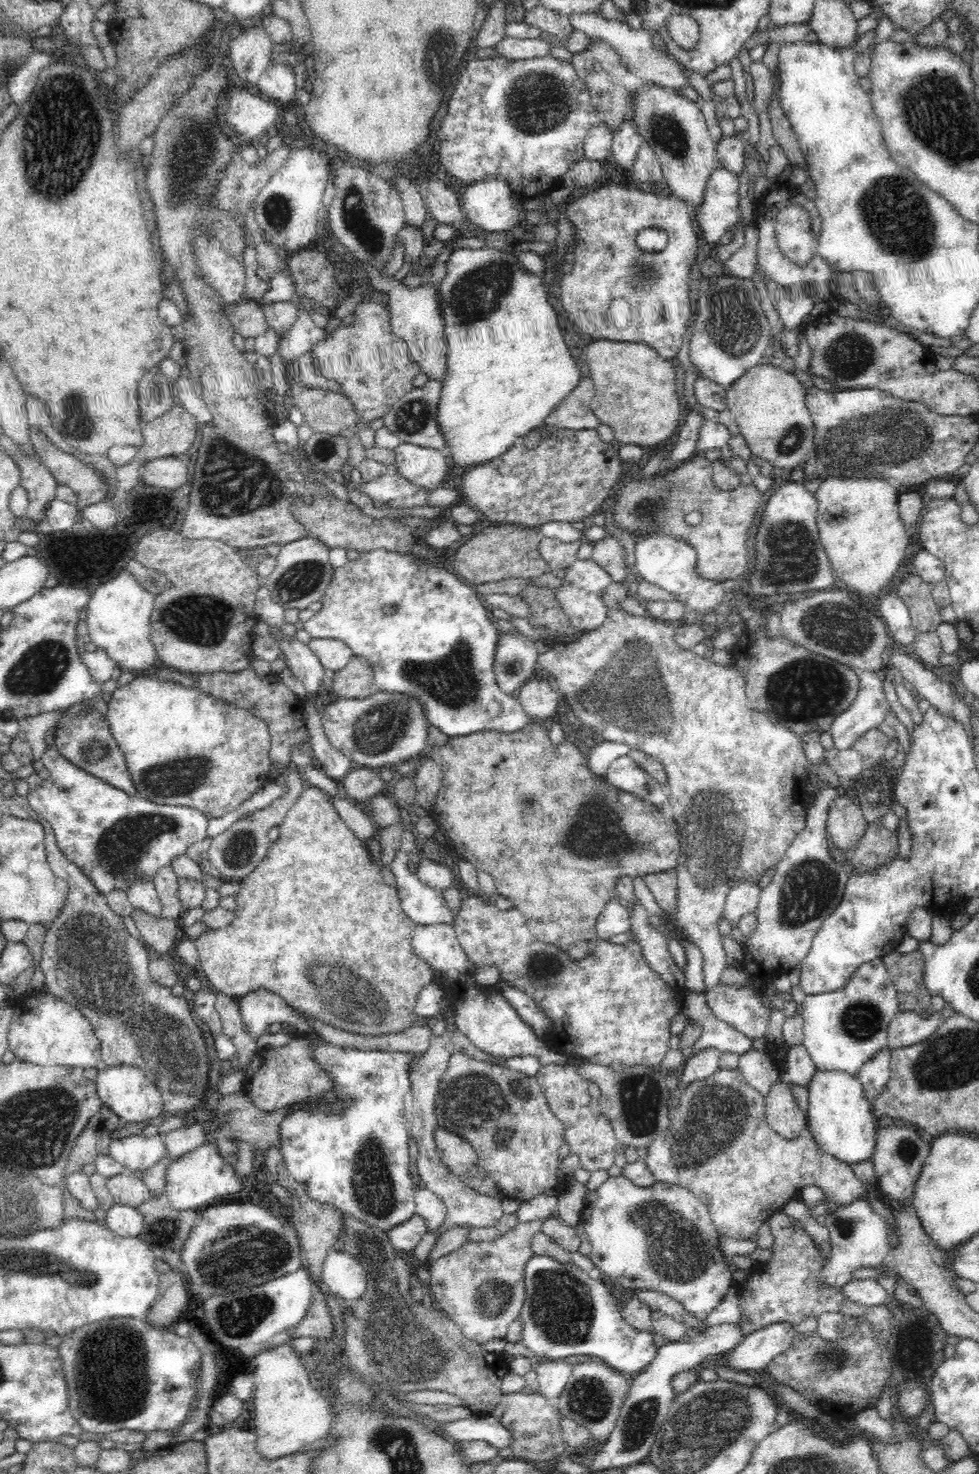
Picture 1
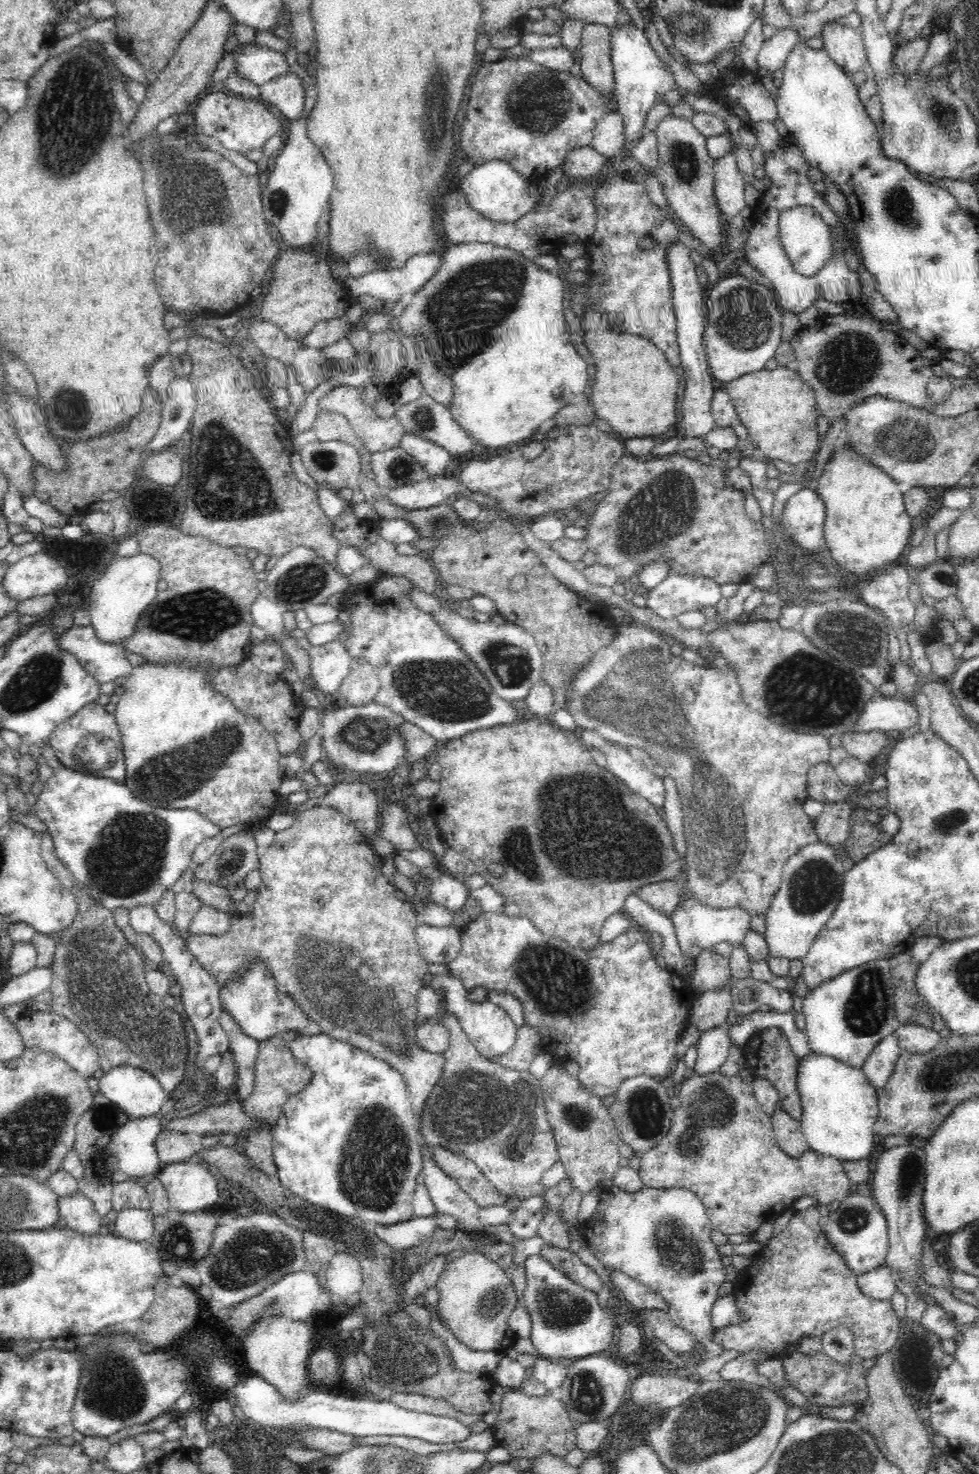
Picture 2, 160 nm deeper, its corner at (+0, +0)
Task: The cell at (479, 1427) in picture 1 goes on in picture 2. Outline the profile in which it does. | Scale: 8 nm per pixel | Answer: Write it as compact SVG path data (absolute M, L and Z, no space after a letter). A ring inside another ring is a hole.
M256 1374L243 1376L233 1388L237 1403L252 1422L264 1428L276 1430L298 1430L304 1426L312 1428L329 1428L352 1436L410 1436L420 1438L432 1444L450 1444L460 1442L471 1434L470 1427L458 1422L454 1418L434 1416L410 1412L392 1404L389 1400L372 1400L370 1398L352 1398L344 1395L309 1390L300 1395L296 1402L290 1402L278 1391Z

